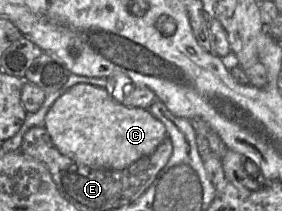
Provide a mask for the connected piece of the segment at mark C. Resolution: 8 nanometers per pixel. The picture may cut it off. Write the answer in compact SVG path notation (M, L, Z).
M76 84L58 98L44 119L58 151L93 169L121 170L149 156L167 137L163 123L148 109L127 107L115 102L106 89Z

